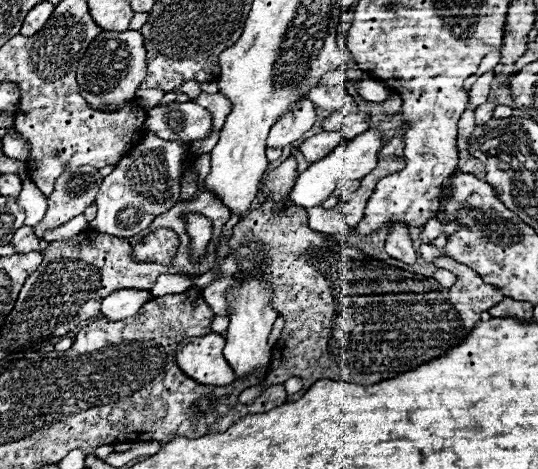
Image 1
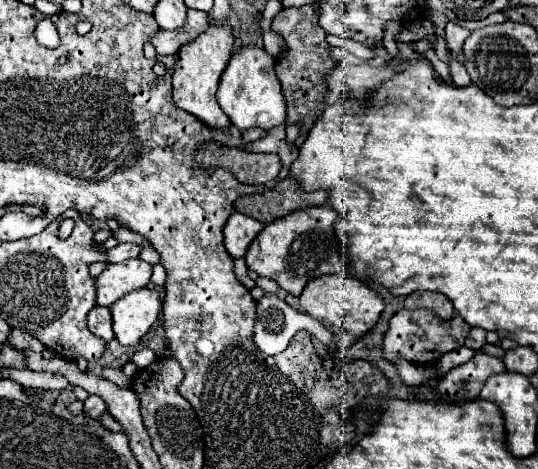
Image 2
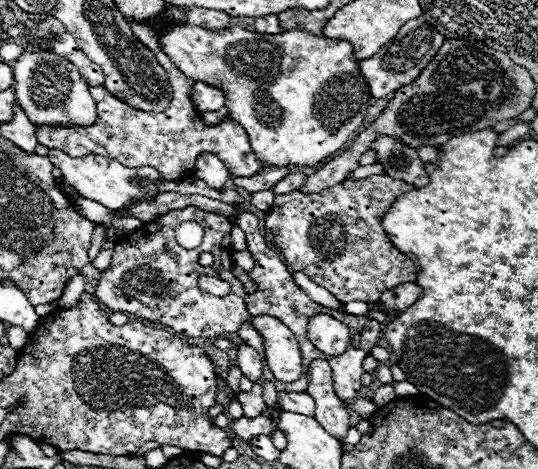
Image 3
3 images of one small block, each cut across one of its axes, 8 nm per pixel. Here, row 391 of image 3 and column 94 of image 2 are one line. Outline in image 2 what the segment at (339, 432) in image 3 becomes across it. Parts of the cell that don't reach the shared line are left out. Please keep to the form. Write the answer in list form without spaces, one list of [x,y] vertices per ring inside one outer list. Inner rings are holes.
[[[94,306],[92,312],[88,312],[88,328],[92,334],[100,336],[106,342],[114,338],[112,314],[108,312],[108,306]]]

